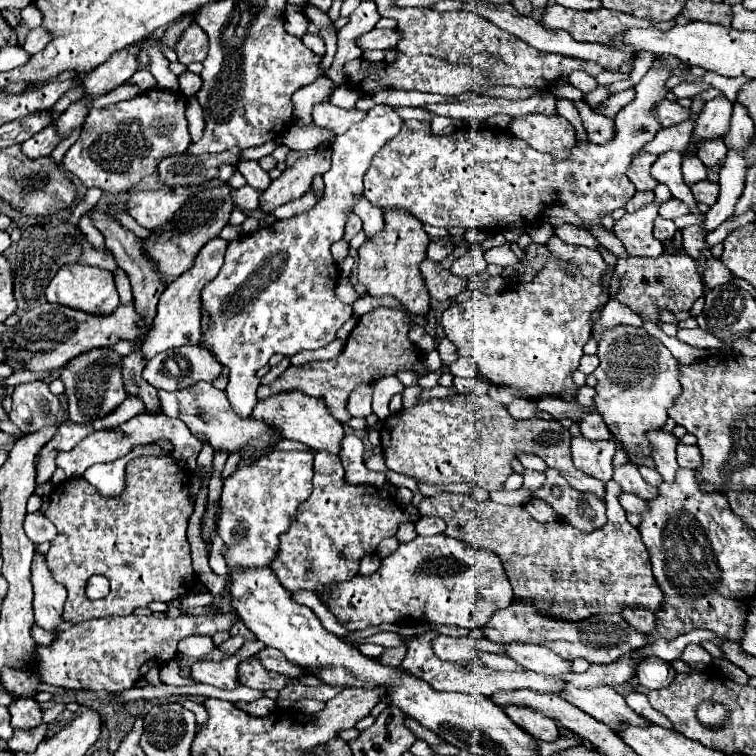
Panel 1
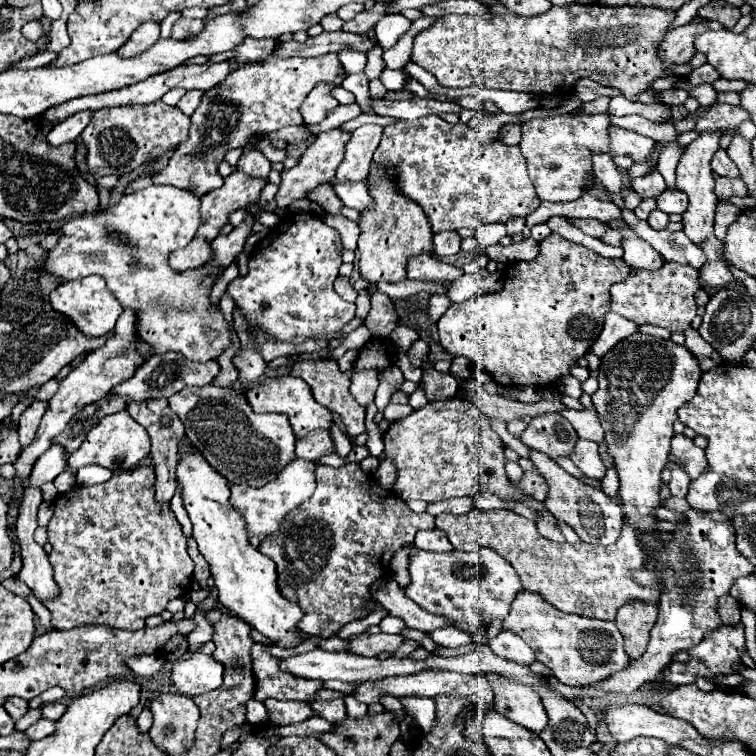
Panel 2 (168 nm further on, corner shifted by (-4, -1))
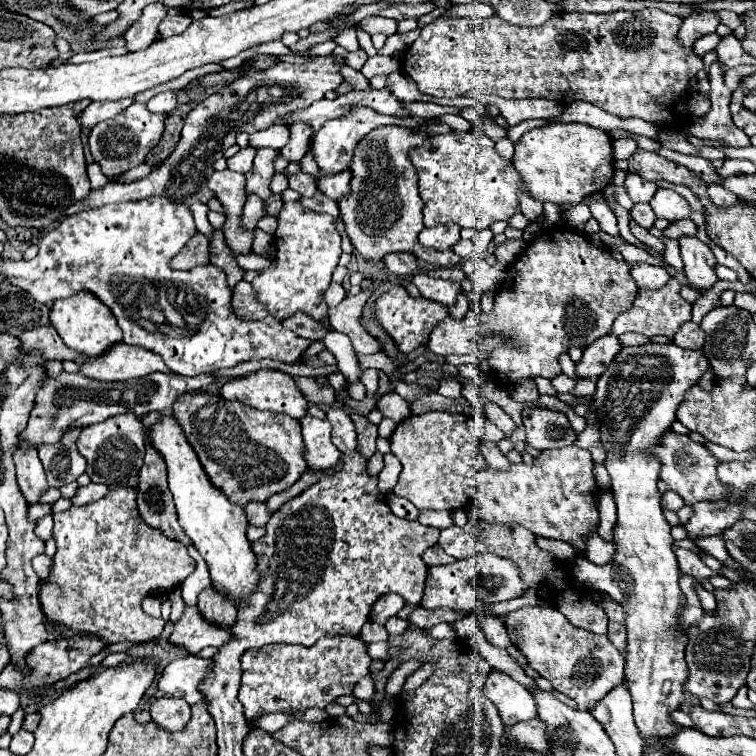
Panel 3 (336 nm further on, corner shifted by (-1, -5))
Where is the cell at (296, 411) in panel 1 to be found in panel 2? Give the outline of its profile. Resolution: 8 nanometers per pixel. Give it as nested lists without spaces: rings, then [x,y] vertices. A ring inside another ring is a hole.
[[[280,376],[280,378],[274,378],[274,380],[266,380],[260,386],[250,388],[246,392],[246,398],[248,398],[252,410],[258,412],[258,414],[264,414],[264,412],[286,414],[290,424],[292,424],[292,430],[294,430],[296,438],[304,438],[314,430],[330,430],[332,428],[332,412],[326,406],[322,406],[314,400],[314,396],[310,392],[310,386],[300,378]]]

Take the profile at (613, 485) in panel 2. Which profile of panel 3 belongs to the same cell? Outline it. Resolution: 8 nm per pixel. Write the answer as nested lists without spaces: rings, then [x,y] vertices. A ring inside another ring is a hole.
[[[611,492],[601,494],[601,498],[599,498],[599,516],[600,523],[597,532],[602,539],[611,542],[613,540],[613,528],[617,522],[617,508]]]

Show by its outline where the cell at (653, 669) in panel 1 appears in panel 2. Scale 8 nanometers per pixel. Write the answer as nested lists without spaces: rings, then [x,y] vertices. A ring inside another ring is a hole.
[[[736,624],[736,626],[724,626],[720,628],[720,632],[708,632],[708,636],[704,636],[704,640],[692,648],[690,660],[688,662],[672,662],[662,670],[662,680],[670,686],[680,686],[680,684],[692,684],[696,676],[708,676],[714,678],[716,674],[732,674],[736,672],[740,660],[740,650],[744,648],[744,626]]]

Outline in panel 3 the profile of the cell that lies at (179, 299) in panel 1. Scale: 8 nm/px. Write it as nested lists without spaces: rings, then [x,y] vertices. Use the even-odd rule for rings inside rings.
[[[249,194],[247,196],[247,202],[245,202],[245,210],[243,210],[243,226],[249,228],[249,230],[255,230],[257,226],[257,220],[265,216],[265,202],[255,196],[255,194]]]

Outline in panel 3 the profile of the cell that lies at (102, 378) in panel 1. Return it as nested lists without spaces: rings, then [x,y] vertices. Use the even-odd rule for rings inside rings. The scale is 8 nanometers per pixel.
[[[81,428],[69,430],[57,444],[39,448],[39,458],[43,462],[49,486],[61,488],[69,482],[75,482],[85,472],[85,458],[75,448],[79,432]]]

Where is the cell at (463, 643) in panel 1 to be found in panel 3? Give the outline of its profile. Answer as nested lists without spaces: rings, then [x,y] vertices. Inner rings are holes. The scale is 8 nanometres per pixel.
[[[333,636],[321,638],[311,648],[297,648],[293,644],[271,644],[269,648],[253,648],[241,656],[243,680],[239,688],[239,702],[243,704],[243,712],[247,720],[255,720],[263,714],[271,712],[305,712],[309,708],[325,708],[335,702],[339,696],[347,696],[353,692],[353,686],[369,674],[371,658],[365,652],[365,642],[357,636]]]

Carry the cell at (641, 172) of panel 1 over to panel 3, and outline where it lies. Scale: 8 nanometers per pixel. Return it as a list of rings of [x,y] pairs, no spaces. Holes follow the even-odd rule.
[[[629,174],[629,198],[633,202],[649,202],[655,194],[657,186],[637,174]]]

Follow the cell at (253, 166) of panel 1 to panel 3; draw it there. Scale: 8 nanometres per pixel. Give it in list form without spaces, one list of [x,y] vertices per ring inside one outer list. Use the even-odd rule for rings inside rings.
[[[243,148],[233,158],[227,160],[227,166],[233,172],[243,172],[245,174],[253,168],[253,158],[255,158],[255,148]]]

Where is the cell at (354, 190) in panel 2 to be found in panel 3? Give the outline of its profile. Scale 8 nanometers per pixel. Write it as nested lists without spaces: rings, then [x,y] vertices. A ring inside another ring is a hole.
[[[343,170],[337,174],[329,174],[329,176],[321,176],[317,180],[317,188],[329,196],[331,200],[339,200],[341,196],[349,194],[349,180],[351,180],[351,172]]]

